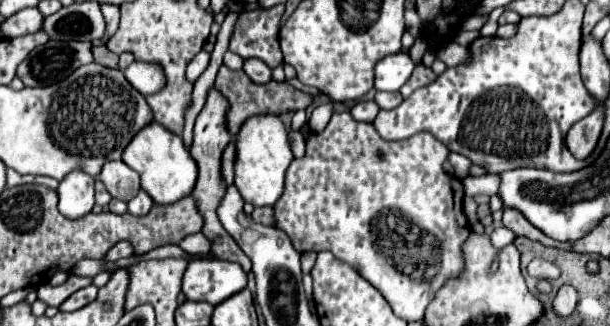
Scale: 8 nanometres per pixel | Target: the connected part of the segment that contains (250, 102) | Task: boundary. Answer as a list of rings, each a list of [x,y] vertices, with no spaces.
[[[221,65],[221,69],[219,69],[215,87],[217,87],[217,89],[229,99],[229,103],[231,103],[231,109],[229,109],[229,115],[227,115],[227,127],[229,127],[231,135],[235,135],[235,133],[239,131],[241,123],[243,123],[247,117],[263,115],[263,113],[281,115],[281,113],[285,113],[285,111],[307,109],[307,105],[311,105],[311,95],[293,89],[287,81],[285,81],[285,83],[269,81],[269,83],[265,83],[265,85],[257,85],[257,83],[253,83],[253,81],[245,75],[245,71],[233,71],[233,69],[225,67],[225,65]]]

